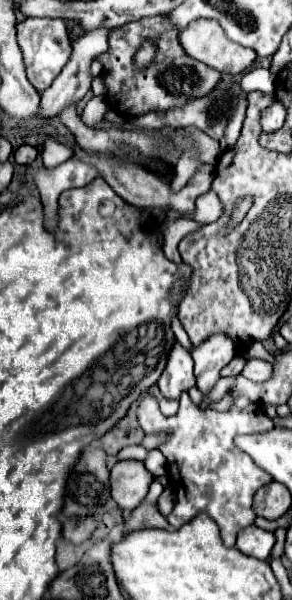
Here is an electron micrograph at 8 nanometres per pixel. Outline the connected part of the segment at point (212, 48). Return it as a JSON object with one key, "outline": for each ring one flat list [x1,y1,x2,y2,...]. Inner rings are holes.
{"outline":[[216,20,192,22,180,32,180,44,194,60,234,76,248,70,256,60,256,52,228,40]]}

